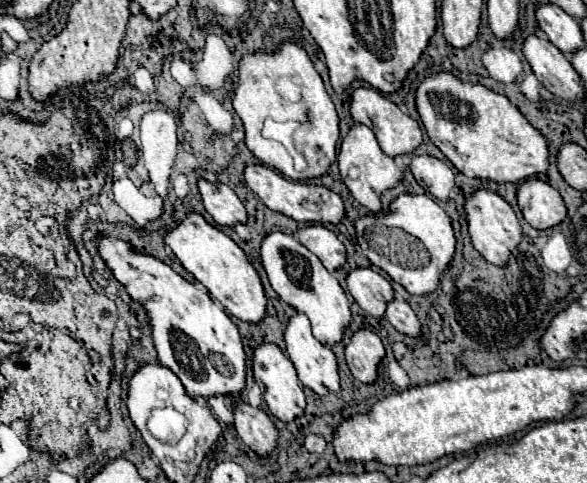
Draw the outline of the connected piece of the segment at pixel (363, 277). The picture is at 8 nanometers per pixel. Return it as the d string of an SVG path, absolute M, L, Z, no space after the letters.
M354 268L346 276L346 284L356 304L374 318L382 318L386 304L394 298L390 282L372 268Z

